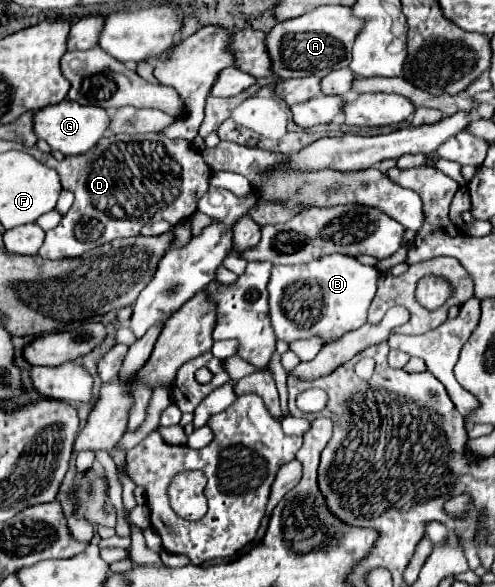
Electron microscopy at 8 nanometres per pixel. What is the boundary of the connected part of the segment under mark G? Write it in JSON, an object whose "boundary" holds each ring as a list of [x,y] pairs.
{"boundary":[[[63,100],[59,104],[51,104],[49,108],[41,108],[35,112],[35,134],[45,140],[53,150],[63,152],[65,156],[85,154],[93,148],[109,128],[109,114],[97,106],[81,106],[73,100]]]}

